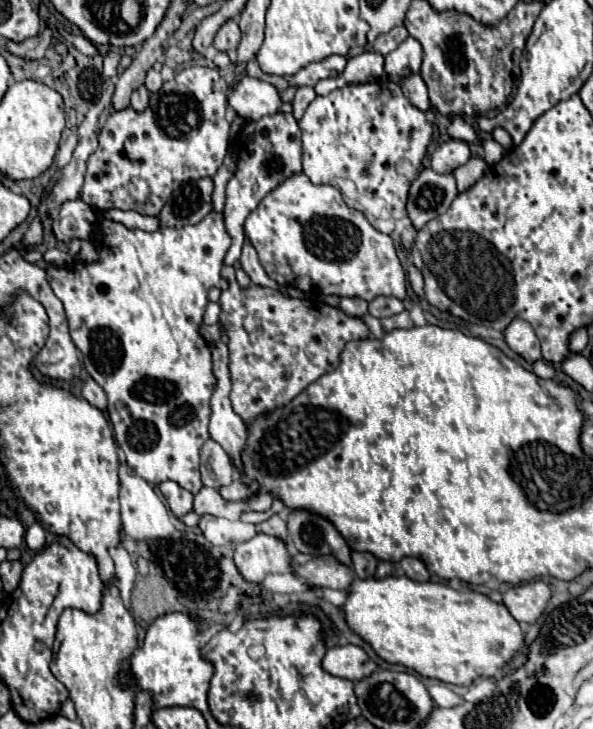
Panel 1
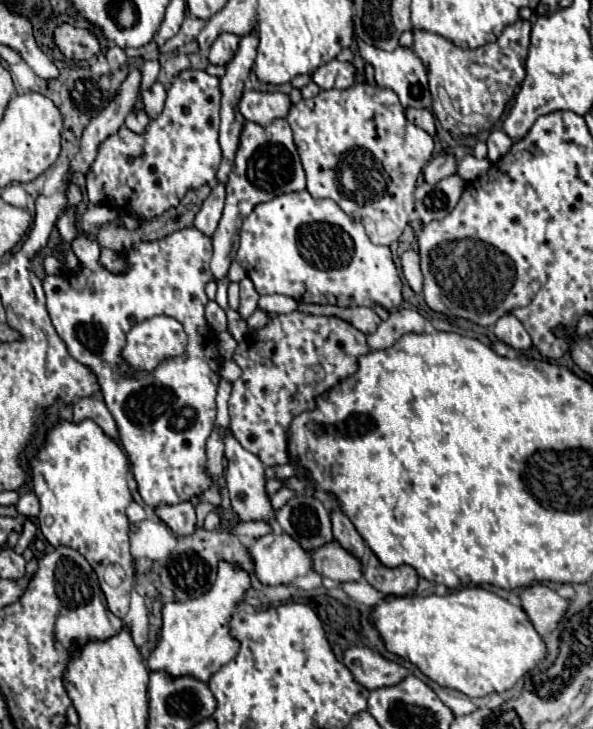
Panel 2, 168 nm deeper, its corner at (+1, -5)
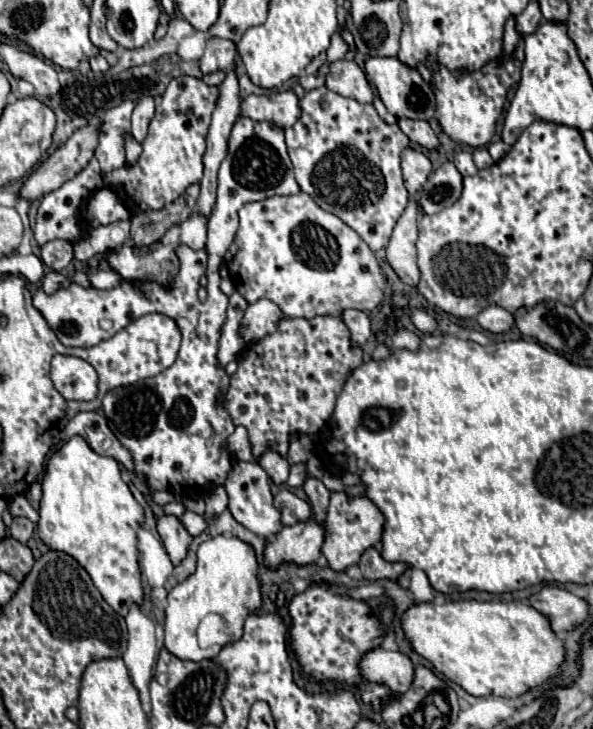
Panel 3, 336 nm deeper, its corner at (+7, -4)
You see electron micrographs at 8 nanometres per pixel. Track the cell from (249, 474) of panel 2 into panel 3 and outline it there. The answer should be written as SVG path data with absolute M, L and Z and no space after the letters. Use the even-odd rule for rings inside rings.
M236 461L232 465L232 471L228 473L228 479L224 483L226 493L228 493L228 509L234 515L234 519L238 523L242 523L246 529L250 529L252 533L268 539L274 537L276 533L282 531L282 519L278 509L272 503L272 493L270 493L270 483L268 483L268 475L266 471L258 465L258 463L246 463L246 461Z

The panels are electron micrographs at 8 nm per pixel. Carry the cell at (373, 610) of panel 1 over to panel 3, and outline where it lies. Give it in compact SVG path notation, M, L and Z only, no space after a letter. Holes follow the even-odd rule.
M452 601L446 605L420 603L406 611L404 631L418 655L428 659L436 671L458 683L470 695L496 695L496 697L520 697L528 689L540 687L548 679L560 675L566 657L564 641L552 631L546 615L524 603L502 601Z

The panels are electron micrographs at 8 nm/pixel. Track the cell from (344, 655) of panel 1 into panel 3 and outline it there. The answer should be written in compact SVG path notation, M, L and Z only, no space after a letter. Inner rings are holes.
M374 649L360 663L362 675L372 683L384 683L392 691L406 693L414 681L414 663L400 651Z

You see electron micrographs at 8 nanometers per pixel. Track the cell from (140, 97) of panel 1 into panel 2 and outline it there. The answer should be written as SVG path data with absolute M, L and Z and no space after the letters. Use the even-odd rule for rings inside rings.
M134 108L128 114L128 118L126 118L126 126L130 130L134 130L134 132L144 132L144 128L146 128L148 122L150 122L150 118L148 118L148 114L144 114L144 108L140 108L140 110Z

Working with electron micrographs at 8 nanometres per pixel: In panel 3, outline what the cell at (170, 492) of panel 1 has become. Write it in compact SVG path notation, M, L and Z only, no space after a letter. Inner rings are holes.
M164 515L162 519L158 519L158 533L162 537L162 543L166 547L172 565L178 565L186 557L192 535L184 529L184 525L174 515Z

